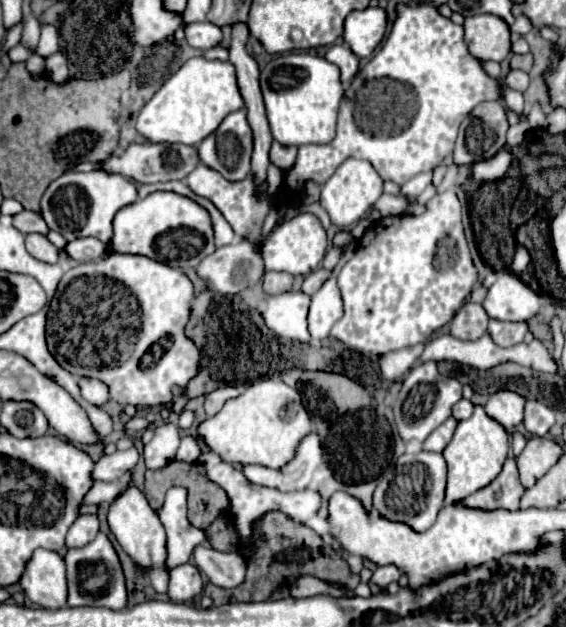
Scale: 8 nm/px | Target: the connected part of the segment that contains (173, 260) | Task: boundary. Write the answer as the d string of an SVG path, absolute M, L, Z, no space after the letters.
M153 192L147 198L121 208L113 220L113 240L109 248L123 254L141 254L173 268L195 268L215 250L209 212L195 200L175 192Z

